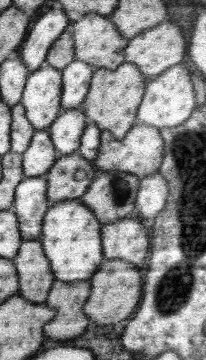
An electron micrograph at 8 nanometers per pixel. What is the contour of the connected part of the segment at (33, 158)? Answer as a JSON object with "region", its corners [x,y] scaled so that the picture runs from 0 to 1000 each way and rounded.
{"region":[[[170,358],[136,411],[112,422],[112,481],[126,492],[223,483],[277,450],[277,414],[228,358]]]}

